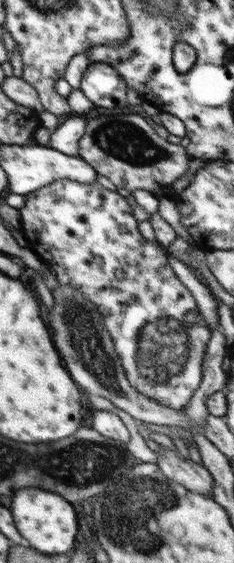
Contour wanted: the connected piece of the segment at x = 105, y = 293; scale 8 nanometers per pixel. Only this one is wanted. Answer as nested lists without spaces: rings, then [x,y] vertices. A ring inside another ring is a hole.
[[[57,179],[50,185],[28,193],[23,196],[24,206],[20,211],[21,231],[27,239],[27,247],[40,258],[44,265],[55,275],[58,284],[63,286],[74,286],[80,290],[85,298],[92,302],[103,315],[102,323],[108,331],[108,335],[113,339],[114,347],[118,357],[122,359],[122,367],[125,369],[126,377],[134,389],[137,389],[142,395],[159,402],[160,405],[171,407],[172,409],[185,409],[189,404],[193,393],[200,387],[203,376],[203,359],[207,348],[207,341],[212,336],[212,330],[206,320],[199,315],[197,303],[191,291],[184,287],[184,284],[176,277],[170,263],[168,263],[168,249],[158,243],[158,241],[148,241],[144,238],[138,229],[139,223],[133,215],[133,207],[129,205],[128,199],[122,197],[115,191],[108,191],[102,184],[95,181],[94,183],[78,183],[69,179]],[[186,313],[193,313],[196,321],[195,325],[186,325],[184,317]]]

